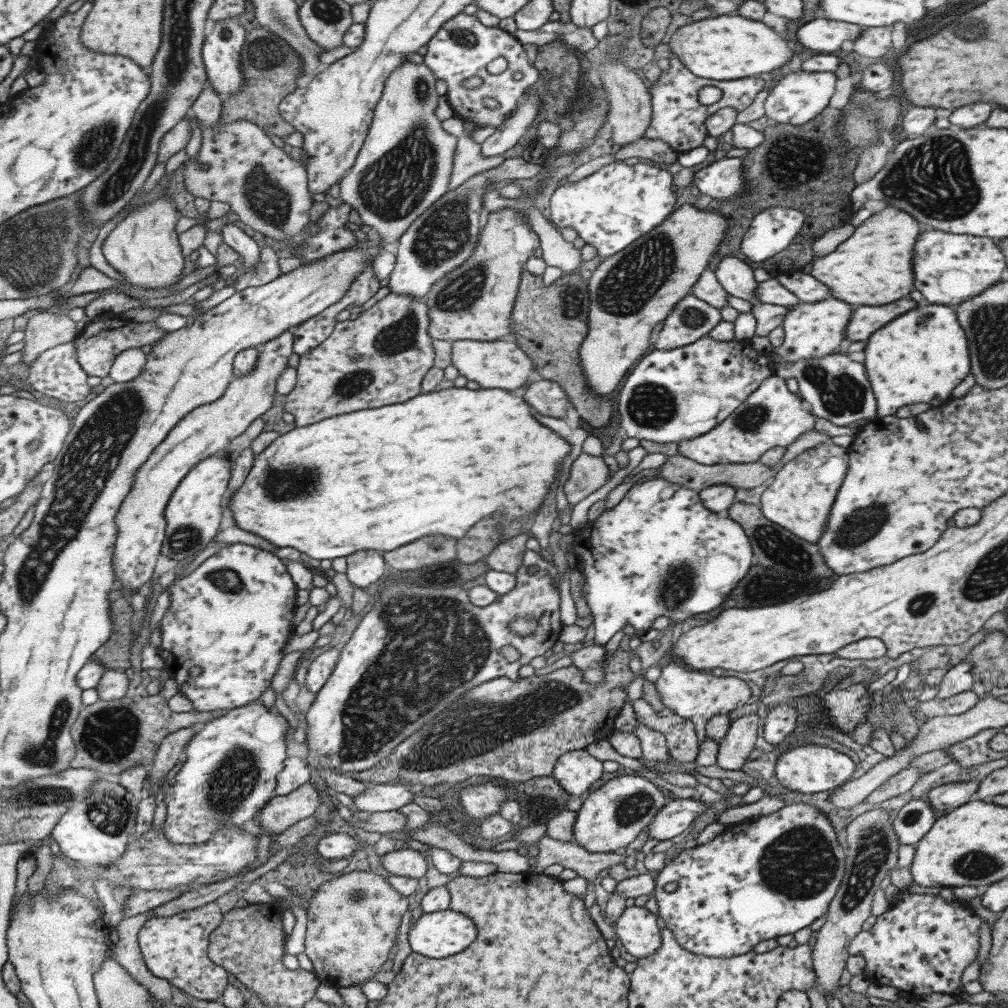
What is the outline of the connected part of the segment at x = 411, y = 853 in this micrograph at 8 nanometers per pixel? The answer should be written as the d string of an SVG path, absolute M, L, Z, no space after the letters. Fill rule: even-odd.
M398 849L380 856L381 866L395 876L421 878L427 870L427 864L420 851Z

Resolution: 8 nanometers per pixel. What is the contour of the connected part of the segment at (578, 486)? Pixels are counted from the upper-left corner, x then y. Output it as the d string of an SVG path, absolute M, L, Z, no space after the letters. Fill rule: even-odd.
M581 453L571 463L569 478L563 484L565 498L572 506L601 488L608 476L607 465L597 456Z

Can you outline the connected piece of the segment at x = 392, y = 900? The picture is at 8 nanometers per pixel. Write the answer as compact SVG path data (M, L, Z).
M351 871L320 883L309 900L306 911L306 932L303 953L311 961L311 976L325 986L347 987L369 980L387 961L397 936L397 929L405 910L406 897L398 894L380 875L371 871Z

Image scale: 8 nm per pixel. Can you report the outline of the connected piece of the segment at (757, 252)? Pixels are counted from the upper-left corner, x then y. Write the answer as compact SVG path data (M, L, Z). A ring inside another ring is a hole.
M763 208L750 222L750 227L740 243L740 252L751 262L761 262L781 252L803 224L799 210Z

